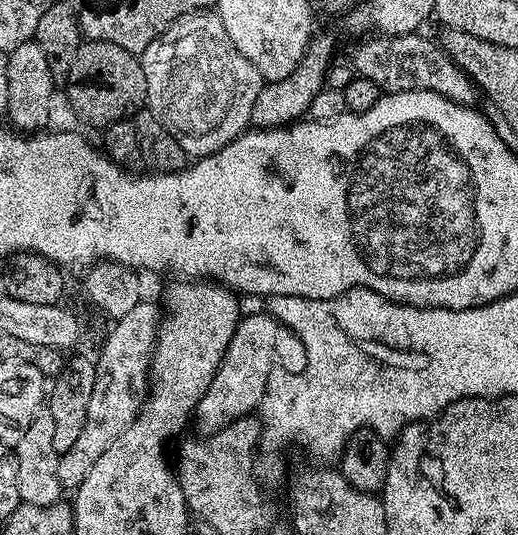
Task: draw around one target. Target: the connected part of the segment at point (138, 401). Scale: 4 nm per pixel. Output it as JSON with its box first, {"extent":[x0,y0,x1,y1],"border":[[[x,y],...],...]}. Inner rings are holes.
{"extent":[57,300,163,488],"border":[[[142,300],[121,318],[112,323],[109,335],[101,346],[101,355],[96,355],[95,389],[87,403],[87,421],[83,433],[75,439],[75,445],[59,455],[57,479],[62,487],[76,488],[91,472],[99,456],[115,444],[115,440],[135,420],[135,416],[145,405],[151,385],[151,363],[153,345],[157,343],[157,327],[163,317],[162,311],[149,300]]]}

